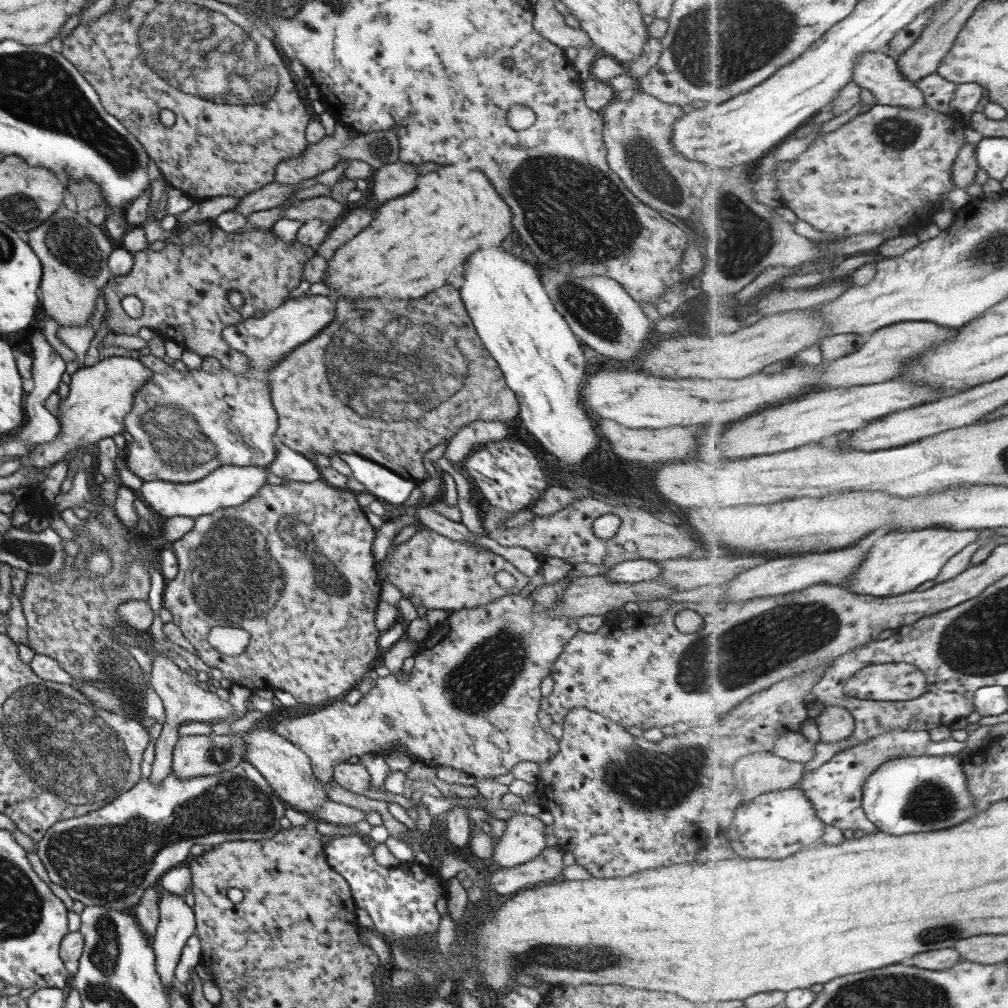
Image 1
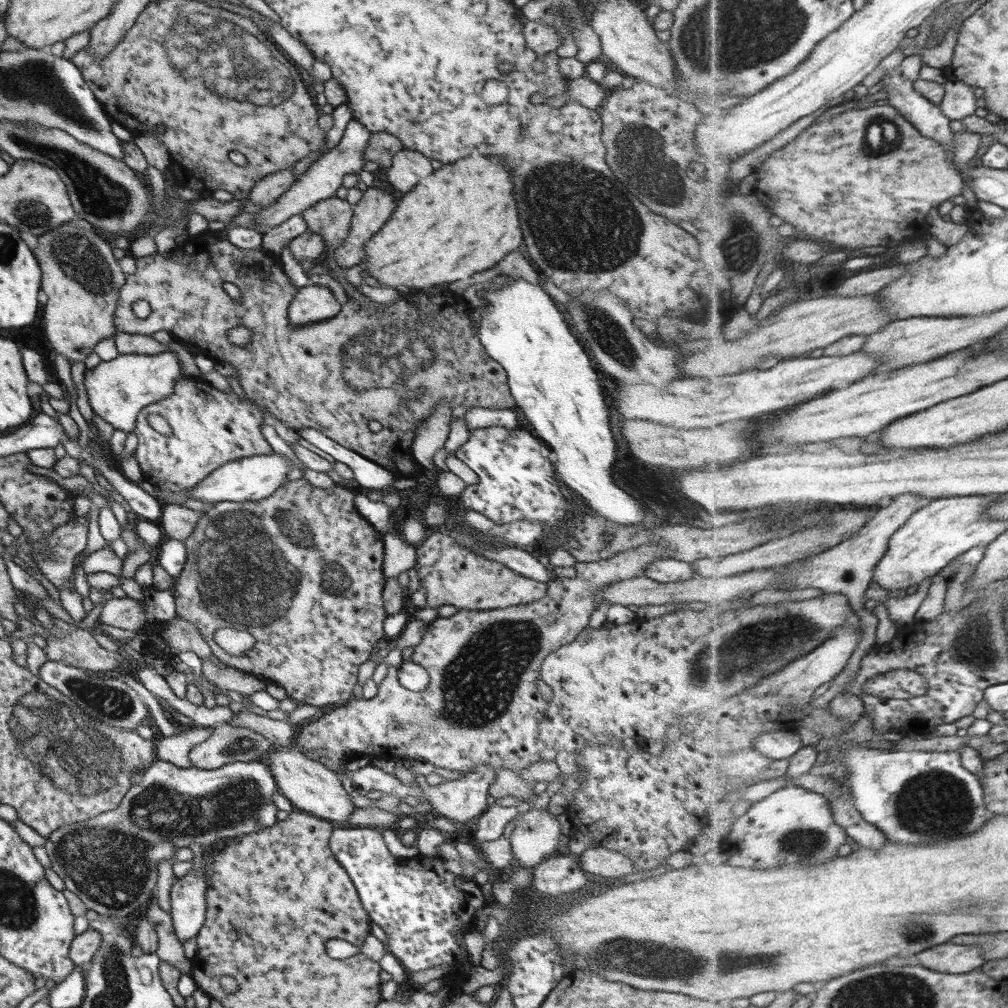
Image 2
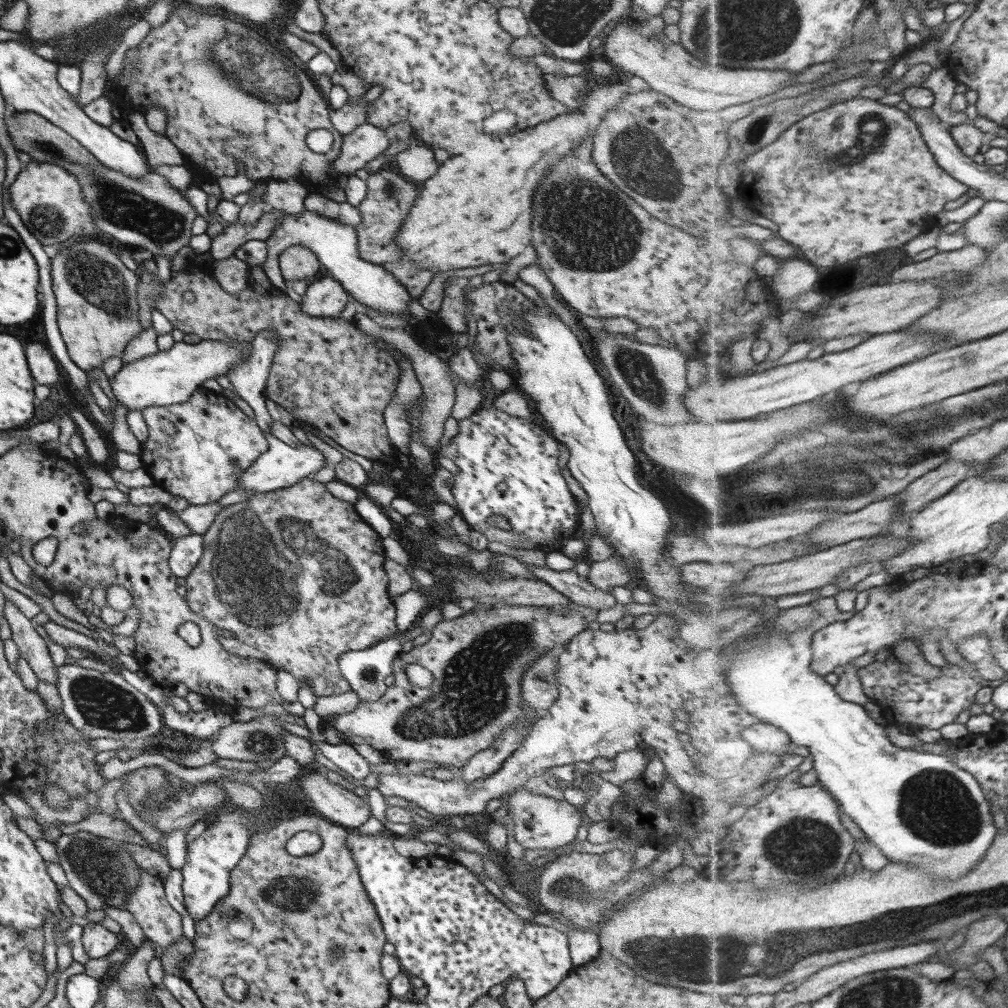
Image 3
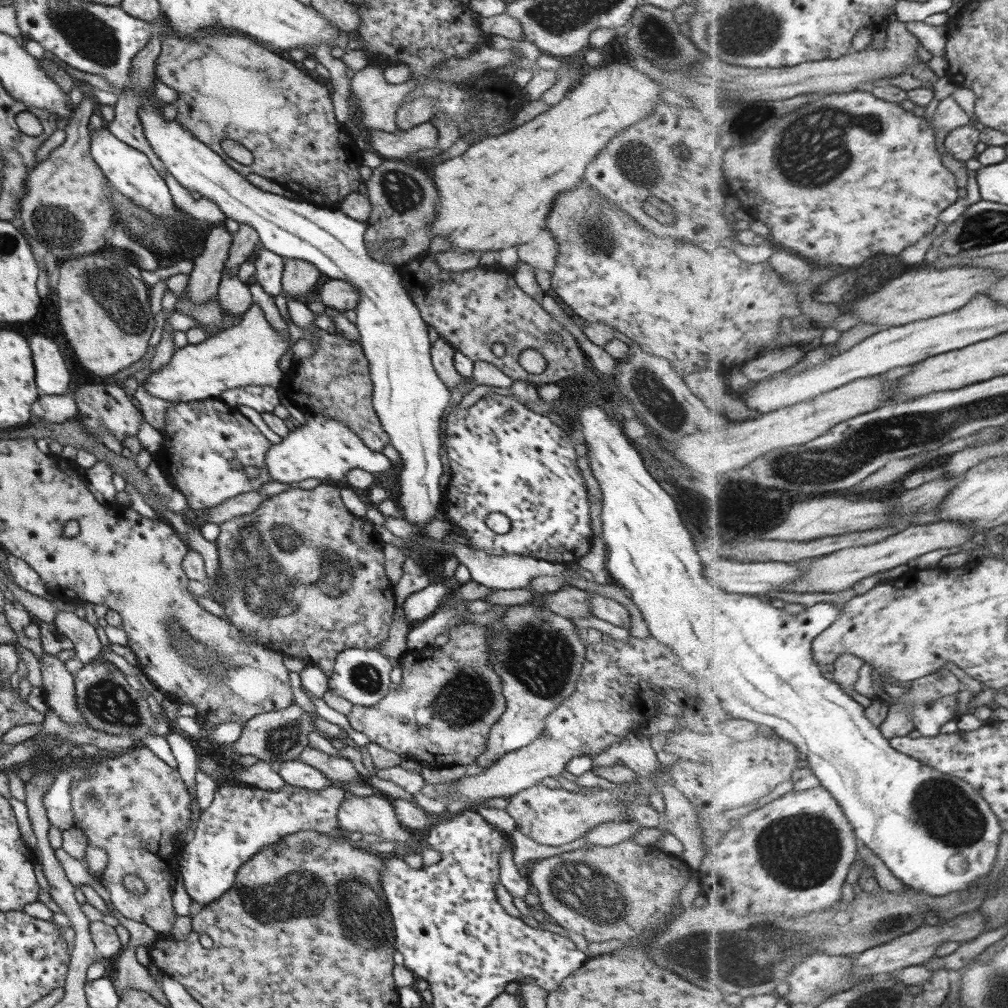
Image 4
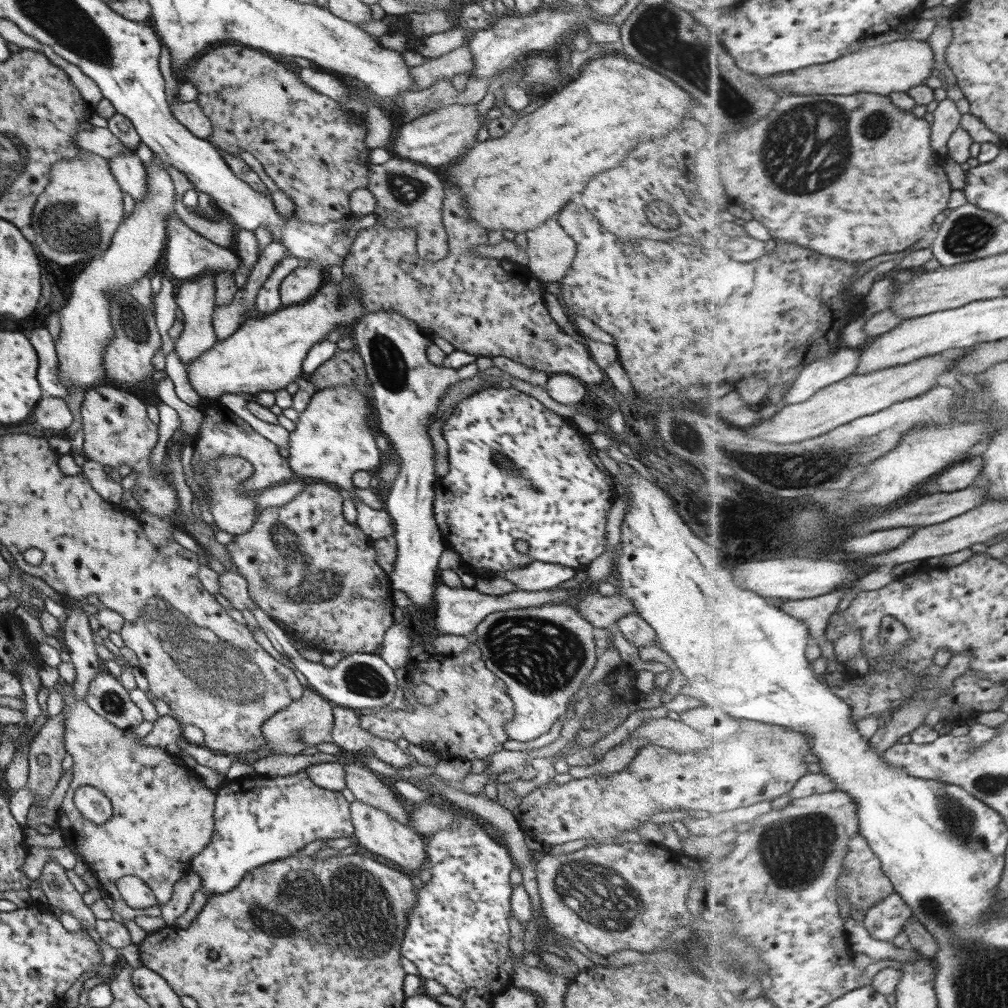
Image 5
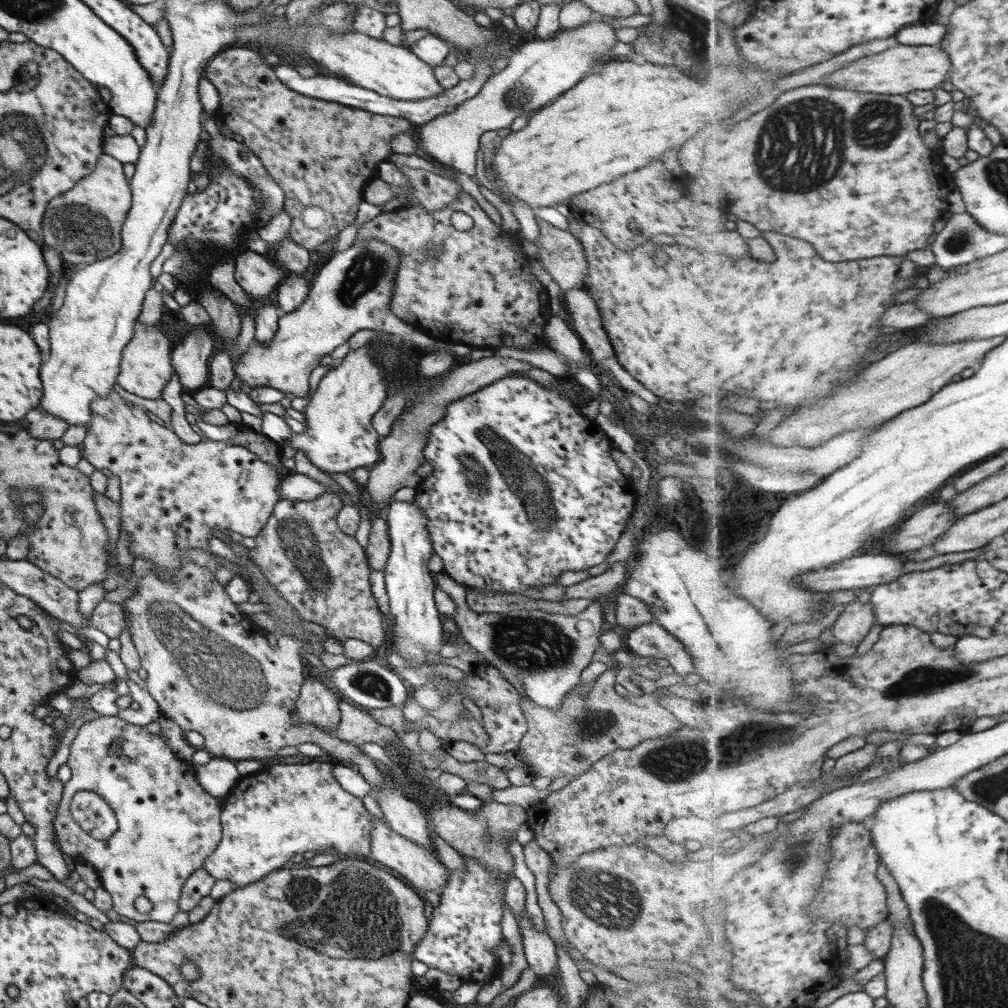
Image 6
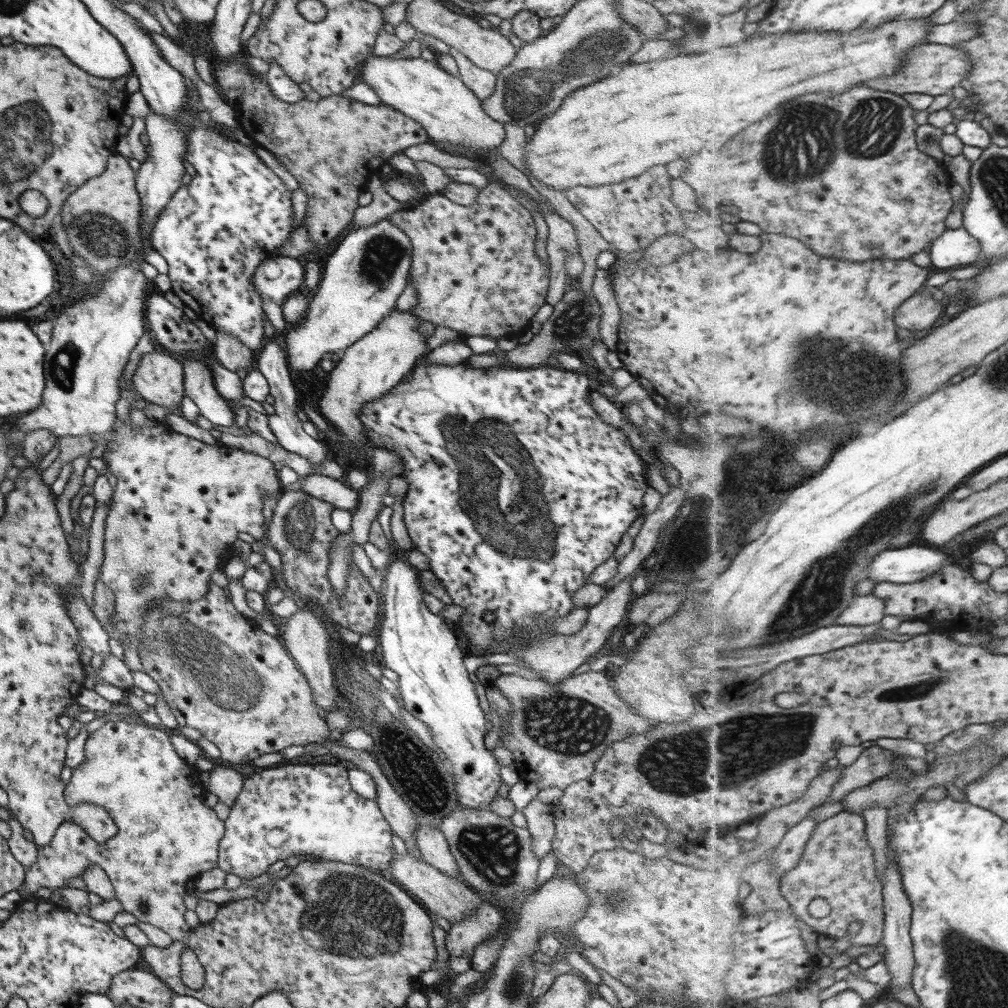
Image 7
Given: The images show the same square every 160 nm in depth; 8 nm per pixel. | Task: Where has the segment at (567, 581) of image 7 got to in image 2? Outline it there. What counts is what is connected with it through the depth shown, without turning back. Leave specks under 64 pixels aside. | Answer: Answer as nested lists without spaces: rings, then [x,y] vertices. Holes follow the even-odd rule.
[[[503,426],[479,428],[469,431],[469,433],[470,436],[465,440],[465,443],[453,452],[456,458],[460,458],[462,462],[466,463],[466,466],[469,466],[478,475],[478,484],[470,484],[461,493],[462,504],[467,509],[483,514],[496,525],[506,525],[515,521],[529,521],[540,523],[548,532],[554,527],[564,524],[570,516],[569,501],[560,492],[560,484],[554,477],[552,462],[548,458],[551,450],[542,439],[532,436],[530,432],[524,429],[509,429]]]

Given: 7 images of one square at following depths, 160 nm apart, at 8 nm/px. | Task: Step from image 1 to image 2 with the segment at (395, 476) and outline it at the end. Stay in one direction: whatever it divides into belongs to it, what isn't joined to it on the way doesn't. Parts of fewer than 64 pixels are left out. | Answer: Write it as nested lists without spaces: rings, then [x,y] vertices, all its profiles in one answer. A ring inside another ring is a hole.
[[[300,429],[299,435],[310,444],[314,444],[316,448],[320,448],[326,454],[330,454],[336,461],[343,462],[346,466],[349,466],[353,470],[355,481],[361,487],[380,490],[380,492],[385,493],[398,491],[393,487],[393,483],[396,481],[395,476],[383,466],[360,456],[357,452],[344,448],[341,444],[324,436],[319,430]]]

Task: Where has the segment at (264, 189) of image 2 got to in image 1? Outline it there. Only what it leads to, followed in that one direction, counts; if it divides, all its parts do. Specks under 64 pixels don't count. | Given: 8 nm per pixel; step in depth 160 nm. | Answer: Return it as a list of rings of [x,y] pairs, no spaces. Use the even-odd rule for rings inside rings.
[[[337,123],[334,136],[326,136],[317,144],[306,147],[306,151],[296,158],[287,158],[277,164],[273,182],[280,184],[297,184],[304,179],[318,176],[325,170],[334,168],[341,160],[362,160],[367,162],[374,170],[386,164],[399,160],[399,142],[394,130],[374,131],[359,134],[358,137],[349,137],[349,129],[342,123]]]

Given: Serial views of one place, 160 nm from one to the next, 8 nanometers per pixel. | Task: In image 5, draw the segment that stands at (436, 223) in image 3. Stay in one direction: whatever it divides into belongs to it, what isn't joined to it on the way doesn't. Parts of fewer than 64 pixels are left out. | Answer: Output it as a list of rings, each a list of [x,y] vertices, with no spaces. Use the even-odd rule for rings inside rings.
[[[599,55],[588,61],[588,64],[582,69],[581,76],[578,76],[576,80],[570,81],[565,85],[562,85],[557,89],[557,93],[552,96],[548,96],[548,100],[544,105],[537,108],[533,113],[526,114],[520,117],[513,125],[509,132],[506,132],[503,137],[496,139],[488,139],[485,142],[478,142],[474,148],[472,148],[460,162],[452,164],[452,167],[446,170],[446,178],[448,182],[456,184],[460,191],[463,192],[463,199],[465,200],[465,207],[469,210],[469,213],[473,216],[473,219],[479,224],[480,227],[486,229],[487,232],[491,230],[511,230],[511,233],[526,232],[530,229],[535,229],[540,226],[546,219],[554,218],[558,212],[561,211],[565,204],[568,204],[568,200],[574,196],[574,194],[580,194],[588,180],[592,176],[596,176],[598,172],[606,172],[618,164],[622,164],[622,160],[630,154],[630,150],[634,146],[638,146],[638,142],[642,142],[644,138],[646,140],[656,140],[660,136],[664,136],[666,132],[670,132],[672,128],[680,126],[682,120],[688,116],[690,108],[694,106],[694,98],[684,92],[678,84],[674,84],[672,80],[668,80],[666,76],[658,74],[654,70],[639,64],[636,61],[632,61],[629,58],[623,57],[605,57]]]

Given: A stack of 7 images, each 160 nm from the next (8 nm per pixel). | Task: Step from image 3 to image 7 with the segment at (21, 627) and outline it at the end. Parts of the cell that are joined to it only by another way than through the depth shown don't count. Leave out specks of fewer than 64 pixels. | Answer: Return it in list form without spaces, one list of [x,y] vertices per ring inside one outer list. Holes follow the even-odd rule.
[[[109,720],[102,727],[97,729],[90,735],[85,742],[84,747],[84,761],[72,771],[72,776],[70,782],[65,786],[64,794],[65,801],[67,804],[79,804],[79,802],[91,802],[92,804],[97,804],[106,809],[106,812],[112,817],[114,824],[118,827],[118,832],[109,838],[106,842],[99,843],[96,842],[79,824],[74,821],[66,820],[62,821],[49,845],[38,848],[39,853],[37,856],[37,861],[31,866],[26,868],[25,883],[22,887],[26,887],[28,892],[36,894],[38,888],[46,886],[51,890],[59,890],[65,887],[65,884],[74,878],[74,876],[83,876],[85,870],[95,864],[100,868],[104,869],[104,872],[109,876],[111,883],[114,885],[114,890],[116,891],[116,899],[118,899],[124,911],[133,914],[138,921],[151,924],[161,928],[164,932],[168,933],[174,941],[185,940],[187,935],[191,933],[190,926],[184,920],[184,912],[186,912],[186,905],[184,905],[183,896],[186,892],[186,882],[196,878],[201,872],[206,872],[207,870],[212,870],[216,868],[218,864],[219,857],[219,844],[222,837],[225,835],[225,822],[218,818],[218,815],[214,812],[214,809],[206,807],[204,805],[205,795],[207,791],[204,790],[203,782],[200,777],[200,770],[192,766],[188,766],[185,760],[178,756],[175,751],[174,745],[172,744],[169,734],[166,729],[159,726],[149,726],[141,724],[132,724],[131,722],[126,722],[122,720],[114,721]],[[139,904],[145,904],[145,913],[141,911],[141,906]]]

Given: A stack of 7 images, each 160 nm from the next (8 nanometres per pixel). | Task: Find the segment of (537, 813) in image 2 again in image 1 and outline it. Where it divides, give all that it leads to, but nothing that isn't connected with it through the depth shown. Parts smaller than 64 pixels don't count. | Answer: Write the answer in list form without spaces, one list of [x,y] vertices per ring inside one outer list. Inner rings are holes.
[[[518,813],[506,821],[502,837],[494,838],[494,862],[512,868],[534,860],[545,848],[545,824],[535,816]]]

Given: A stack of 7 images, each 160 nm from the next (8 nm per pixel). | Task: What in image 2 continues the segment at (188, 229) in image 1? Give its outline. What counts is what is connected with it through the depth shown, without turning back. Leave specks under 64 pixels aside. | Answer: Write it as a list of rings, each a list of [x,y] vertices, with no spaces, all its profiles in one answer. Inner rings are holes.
[[[216,226],[211,230],[202,233],[201,235],[189,236],[177,248],[174,249],[173,257],[162,257],[155,253],[147,257],[136,257],[136,271],[128,274],[126,281],[122,284],[119,290],[119,299],[114,313],[114,324],[118,333],[130,333],[150,335],[160,330],[167,330],[174,340],[182,342],[185,345],[196,347],[202,354],[210,357],[214,361],[222,361],[227,365],[232,365],[238,371],[238,380],[241,387],[252,401],[261,406],[265,406],[280,422],[283,422],[296,432],[300,429],[316,429],[322,432],[324,436],[331,438],[334,442],[341,444],[344,448],[352,450],[383,466],[386,470],[399,472],[402,478],[411,478],[418,474],[418,463],[411,453],[411,444],[417,431],[417,422],[423,421],[428,414],[434,410],[434,406],[438,403],[450,403],[452,408],[463,404],[470,410],[474,407],[484,407],[493,409],[514,409],[516,408],[515,400],[507,383],[506,371],[503,366],[496,363],[492,358],[485,353],[485,348],[482,346],[480,339],[477,336],[478,330],[472,320],[472,308],[463,299],[462,295],[457,295],[446,290],[436,290],[435,288],[426,288],[426,290],[418,290],[418,292],[410,292],[410,294],[402,294],[399,292],[394,303],[382,304],[384,310],[375,310],[374,307],[370,309],[368,306],[358,304],[355,299],[348,298],[348,301],[342,305],[340,312],[329,318],[328,320],[310,323],[306,328],[293,327],[288,318],[288,307],[291,300],[299,290],[294,286],[288,275],[284,272],[280,258],[268,253],[264,248],[251,248],[244,250],[234,246],[227,239],[222,239],[216,234]],[[229,282],[236,285],[241,292],[240,302],[233,300],[226,294],[223,284]],[[138,300],[147,300],[151,306],[151,313],[145,319],[138,318],[132,313],[132,304]],[[247,325],[251,330],[252,336],[251,344],[238,346],[228,340],[227,332],[235,326]]]

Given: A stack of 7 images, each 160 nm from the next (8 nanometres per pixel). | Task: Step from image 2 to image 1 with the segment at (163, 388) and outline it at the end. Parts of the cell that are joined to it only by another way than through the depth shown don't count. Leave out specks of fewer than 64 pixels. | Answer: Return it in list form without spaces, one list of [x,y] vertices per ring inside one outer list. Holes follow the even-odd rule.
[[[110,356],[91,367],[78,369],[71,375],[69,393],[61,401],[59,416],[61,433],[46,444],[32,444],[28,458],[20,457],[28,466],[48,468],[61,461],[64,456],[75,457],[78,448],[96,444],[103,438],[113,437],[125,430],[124,417],[130,412],[138,389],[151,379],[153,370],[139,359],[126,356]]]

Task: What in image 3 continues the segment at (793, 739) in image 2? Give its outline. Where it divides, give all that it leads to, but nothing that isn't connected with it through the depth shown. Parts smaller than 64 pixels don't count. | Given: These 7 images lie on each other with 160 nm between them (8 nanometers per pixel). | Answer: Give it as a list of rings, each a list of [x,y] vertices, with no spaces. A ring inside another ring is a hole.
[[[760,722],[742,733],[744,740],[749,741],[752,748],[763,753],[788,754],[795,746],[791,736],[777,726]]]

